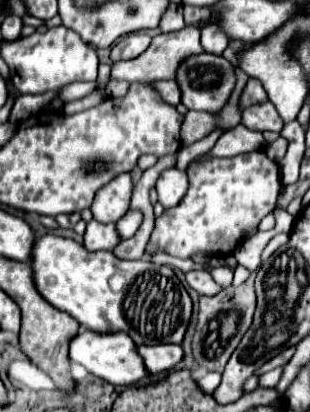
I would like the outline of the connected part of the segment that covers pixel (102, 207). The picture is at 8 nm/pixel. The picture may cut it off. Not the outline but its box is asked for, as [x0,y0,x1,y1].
[90,173,132,223]

